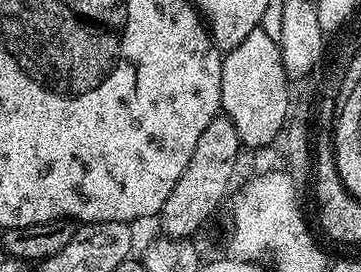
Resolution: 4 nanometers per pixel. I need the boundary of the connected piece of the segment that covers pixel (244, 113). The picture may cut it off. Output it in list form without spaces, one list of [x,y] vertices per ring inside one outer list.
[[[256,27],[238,45],[227,48],[223,56],[222,93],[220,105],[223,114],[234,121],[238,137],[245,148],[264,147],[281,138],[290,118],[288,112],[288,86],[290,80],[282,65],[282,53],[277,39],[269,37]]]

